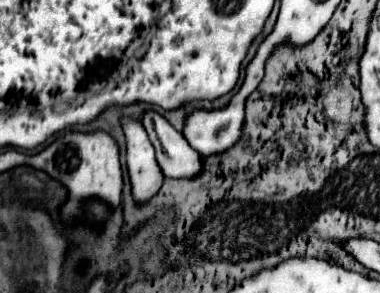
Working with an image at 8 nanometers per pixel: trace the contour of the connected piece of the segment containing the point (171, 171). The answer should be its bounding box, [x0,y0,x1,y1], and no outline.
[142,112,202,178]

